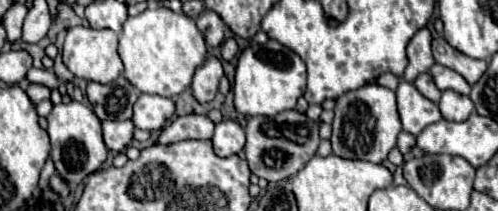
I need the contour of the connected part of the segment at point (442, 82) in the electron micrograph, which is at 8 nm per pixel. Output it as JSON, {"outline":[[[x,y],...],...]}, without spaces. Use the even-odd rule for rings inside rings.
{"outline":[[[433,65],[429,73],[433,75],[433,79],[435,79],[435,83],[437,83],[437,87],[439,87],[441,91],[453,89],[453,91],[463,93],[463,95],[469,95],[469,91],[471,91],[471,85],[469,85],[459,73],[455,73],[455,71],[449,69],[449,67]]]}

